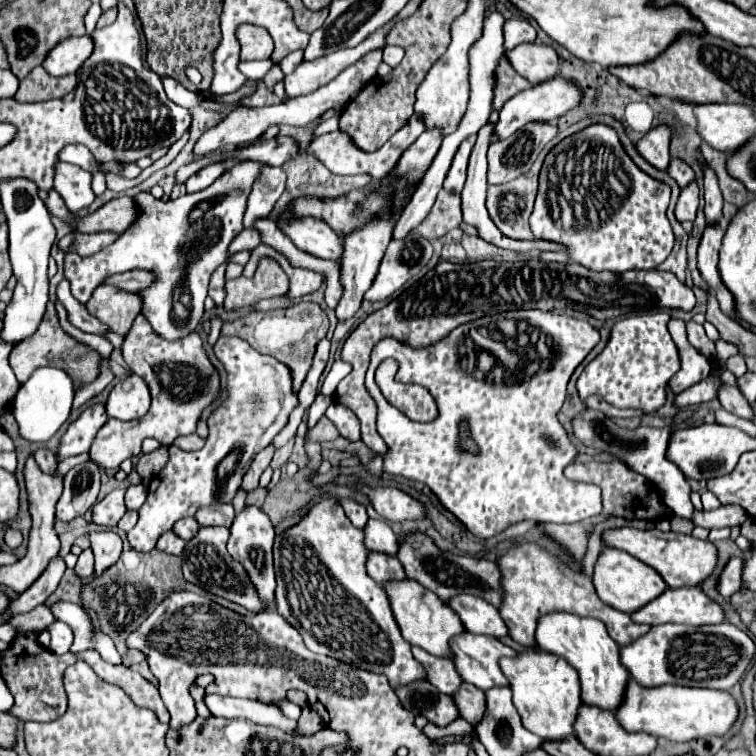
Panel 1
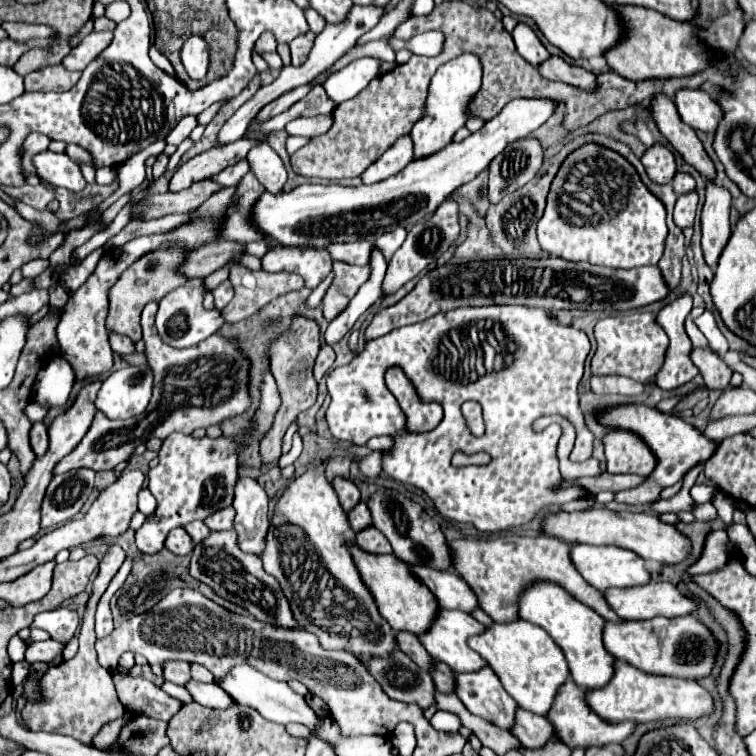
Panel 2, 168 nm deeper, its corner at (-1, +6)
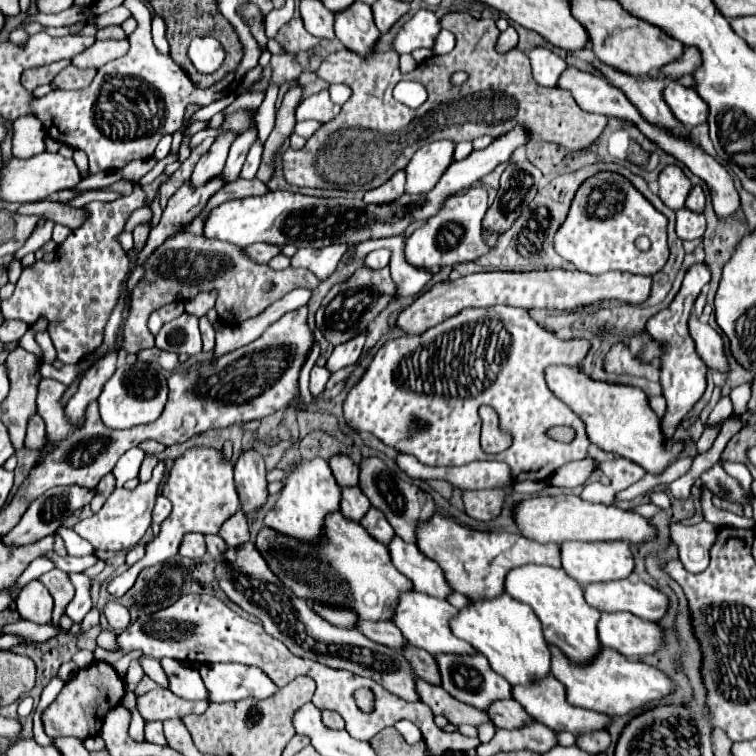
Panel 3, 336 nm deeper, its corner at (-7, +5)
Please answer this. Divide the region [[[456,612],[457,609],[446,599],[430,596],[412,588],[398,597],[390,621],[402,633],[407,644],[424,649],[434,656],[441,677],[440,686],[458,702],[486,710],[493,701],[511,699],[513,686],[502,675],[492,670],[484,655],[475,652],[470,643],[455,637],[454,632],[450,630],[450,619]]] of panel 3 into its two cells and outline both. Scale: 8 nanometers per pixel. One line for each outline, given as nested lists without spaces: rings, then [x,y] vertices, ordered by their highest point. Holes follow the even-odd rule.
[[[412,588],[406,590],[398,597],[398,602],[394,608],[394,613],[390,621],[399,632],[407,644],[415,648],[424,649],[432,656],[437,654],[464,654],[469,655],[475,652],[474,647],[467,641],[454,636],[450,630],[450,619],[454,617],[457,609],[450,605],[446,599],[430,596],[427,593],[421,593]]]
[[[478,652],[464,654],[437,654],[434,660],[438,664],[442,689],[461,703],[486,710],[493,701],[511,699],[512,685],[492,670],[489,661]]]

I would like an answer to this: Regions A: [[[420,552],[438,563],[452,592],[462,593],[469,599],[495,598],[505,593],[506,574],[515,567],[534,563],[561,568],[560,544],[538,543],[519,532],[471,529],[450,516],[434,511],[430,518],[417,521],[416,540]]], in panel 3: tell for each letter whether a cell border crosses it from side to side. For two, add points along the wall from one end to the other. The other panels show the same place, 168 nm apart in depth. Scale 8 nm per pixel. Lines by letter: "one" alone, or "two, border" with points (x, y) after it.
A: one

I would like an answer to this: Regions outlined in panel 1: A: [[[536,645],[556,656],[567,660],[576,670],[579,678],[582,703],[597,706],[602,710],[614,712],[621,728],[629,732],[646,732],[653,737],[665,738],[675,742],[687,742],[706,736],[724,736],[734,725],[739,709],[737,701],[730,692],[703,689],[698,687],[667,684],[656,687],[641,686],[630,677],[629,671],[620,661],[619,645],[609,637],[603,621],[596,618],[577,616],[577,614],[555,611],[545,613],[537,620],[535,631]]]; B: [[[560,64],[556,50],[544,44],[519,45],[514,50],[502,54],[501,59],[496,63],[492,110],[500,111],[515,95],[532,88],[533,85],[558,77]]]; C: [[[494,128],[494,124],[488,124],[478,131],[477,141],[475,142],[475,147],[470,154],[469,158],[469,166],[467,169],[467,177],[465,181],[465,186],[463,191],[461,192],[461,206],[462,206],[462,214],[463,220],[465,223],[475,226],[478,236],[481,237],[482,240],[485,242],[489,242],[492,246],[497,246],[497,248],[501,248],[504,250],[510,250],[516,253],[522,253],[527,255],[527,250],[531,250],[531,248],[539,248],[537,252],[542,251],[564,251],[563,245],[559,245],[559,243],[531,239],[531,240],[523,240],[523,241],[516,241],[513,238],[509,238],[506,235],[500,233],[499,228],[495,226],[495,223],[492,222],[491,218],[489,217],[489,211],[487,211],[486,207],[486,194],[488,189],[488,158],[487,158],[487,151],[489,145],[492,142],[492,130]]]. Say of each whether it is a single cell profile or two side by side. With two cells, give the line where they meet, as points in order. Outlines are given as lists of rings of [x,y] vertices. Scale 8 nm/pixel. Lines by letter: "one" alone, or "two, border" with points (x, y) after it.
A: two, border (630, 677), (626, 681), (620, 704), (614, 711)
B: two, border (505, 52), (506, 58), (514, 69), (534, 84)
C: one

